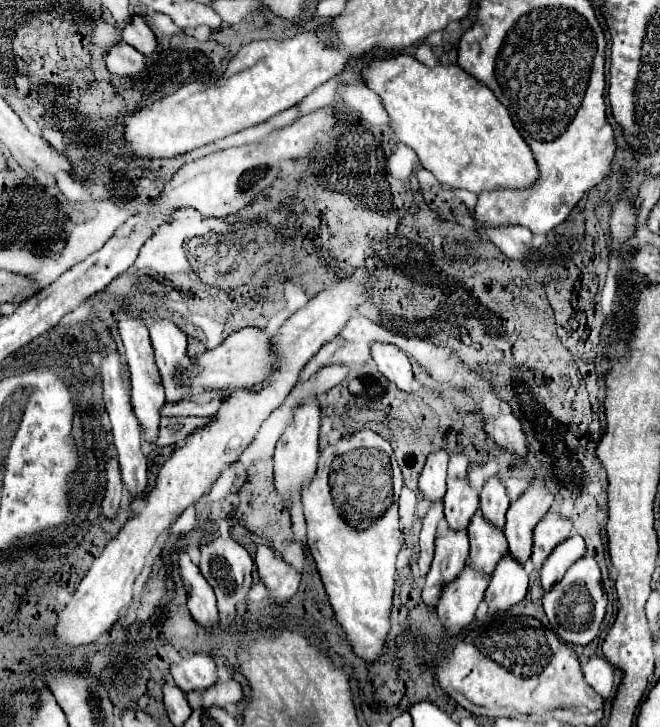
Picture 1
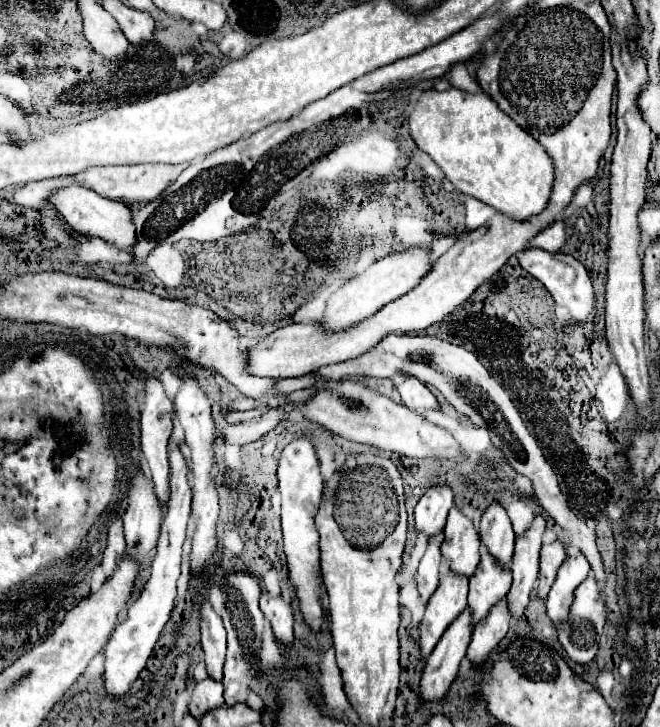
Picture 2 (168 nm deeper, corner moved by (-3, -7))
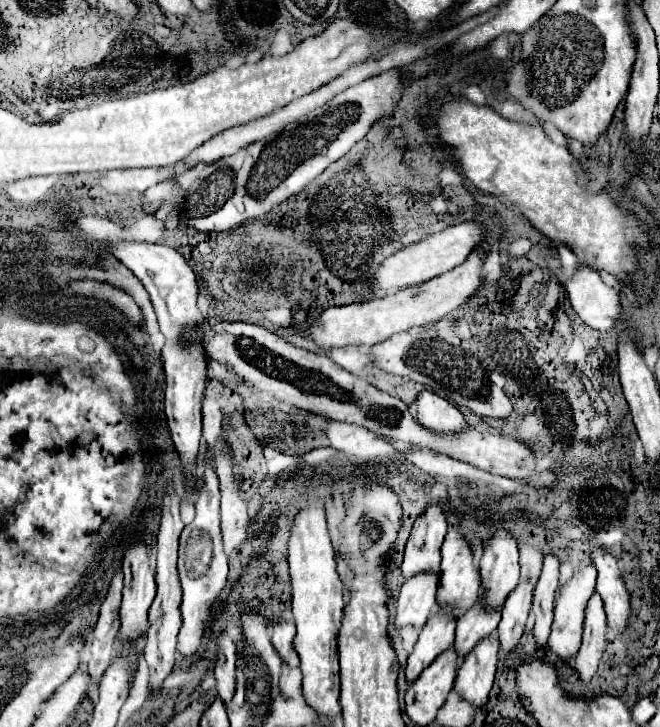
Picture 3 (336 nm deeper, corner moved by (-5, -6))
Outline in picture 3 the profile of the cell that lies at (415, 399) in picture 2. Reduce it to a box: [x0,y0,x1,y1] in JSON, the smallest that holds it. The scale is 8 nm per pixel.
[415,392,467,434]

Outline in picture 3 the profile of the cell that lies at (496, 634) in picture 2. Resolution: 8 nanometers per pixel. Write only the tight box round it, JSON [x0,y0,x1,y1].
[453,638,499,708]

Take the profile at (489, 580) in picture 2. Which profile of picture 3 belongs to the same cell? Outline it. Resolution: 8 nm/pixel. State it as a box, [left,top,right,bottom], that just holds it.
[455,606,501,658]

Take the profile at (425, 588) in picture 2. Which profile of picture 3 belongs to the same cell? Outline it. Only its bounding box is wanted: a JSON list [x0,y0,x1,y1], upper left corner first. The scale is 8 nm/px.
[393,574,437,630]

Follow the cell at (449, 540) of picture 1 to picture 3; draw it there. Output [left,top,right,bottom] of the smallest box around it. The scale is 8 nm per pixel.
[405,610,455,684]

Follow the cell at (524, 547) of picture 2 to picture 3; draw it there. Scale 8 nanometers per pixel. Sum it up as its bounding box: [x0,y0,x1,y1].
[499,582,533,652]

